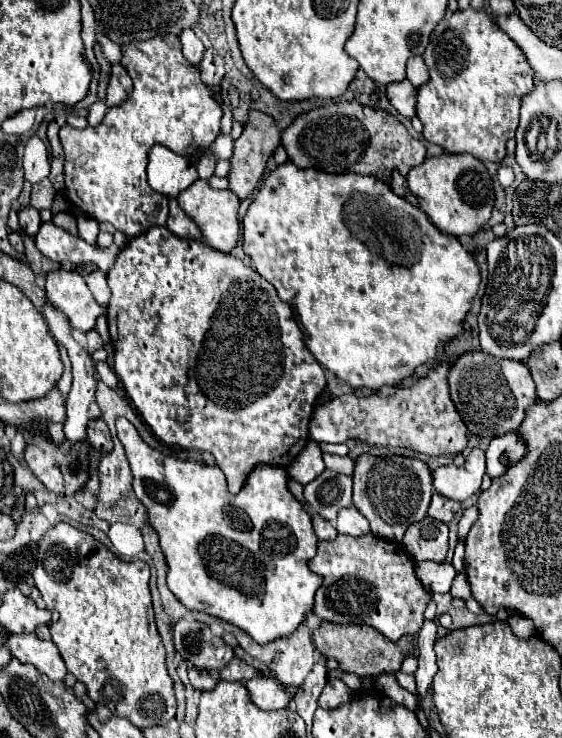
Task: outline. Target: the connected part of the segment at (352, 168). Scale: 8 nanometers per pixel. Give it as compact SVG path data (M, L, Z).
M337 101L295 117L283 131L281 143L287 149L289 159L303 169L375 175L385 183L391 183L393 169L407 175L409 169L421 165L427 155L425 145L411 137L393 115L383 109L369 109L359 101Z

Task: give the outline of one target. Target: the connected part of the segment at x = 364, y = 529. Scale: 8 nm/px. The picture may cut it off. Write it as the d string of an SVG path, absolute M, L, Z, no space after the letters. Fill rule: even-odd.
M355 507L341 509L335 527L339 533L353 535L353 537L361 537L361 535L369 533L369 523L365 521L365 517L361 517L361 513L357 513Z

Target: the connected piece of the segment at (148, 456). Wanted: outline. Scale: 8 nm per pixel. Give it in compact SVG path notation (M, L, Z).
M117 417L117 435L119 435L119 441L125 447L125 455L129 459L131 471L133 471L133 491L135 491L137 499L145 505L147 517L151 521L151 527L159 535L159 545L161 545L161 551L163 551L165 561L167 561L167 587L169 587L169 591L187 609L191 609L191 611L197 609L197 611L203 611L207 615L219 617L219 619L223 619L223 621L227 621L227 623L243 629L245 633L249 633L257 643L269 643L269 641L273 641L277 637L293 633L297 629L297 625L305 619L305 613L313 609L313 595L321 587L323 579L319 575L311 573L309 567L307 567L307 561L315 555L315 549L317 549L317 535L313 531L311 517L307 515L305 507L287 489L287 473L285 473L285 469L269 467L269 465L257 465L249 473L249 477L247 477L245 485L241 487L241 491L237 495L233 495L233 493L229 493L227 483L225 483L225 475L223 475L223 471L217 465L205 465L205 463L197 463L197 461L183 461L183 459L171 457L171 455L163 455L161 451L157 451L151 445L147 445L139 437L137 429L133 427L133 423L129 423L125 417Z

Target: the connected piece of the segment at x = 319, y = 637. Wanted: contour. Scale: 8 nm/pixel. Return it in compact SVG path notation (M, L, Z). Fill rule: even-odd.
M321 621L321 625L313 631L313 645L321 655L335 659L339 663L339 669L369 679L379 677L383 673L399 671L403 659L415 649L413 637L401 637L401 641L393 643L369 625L337 625L327 621Z

